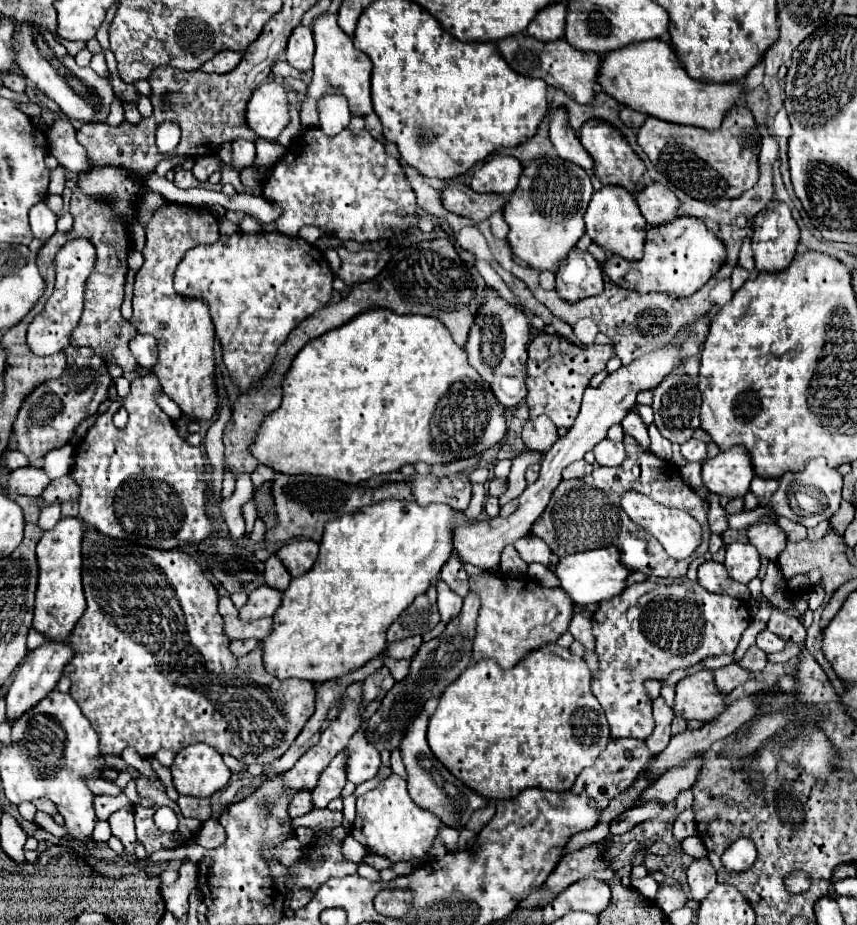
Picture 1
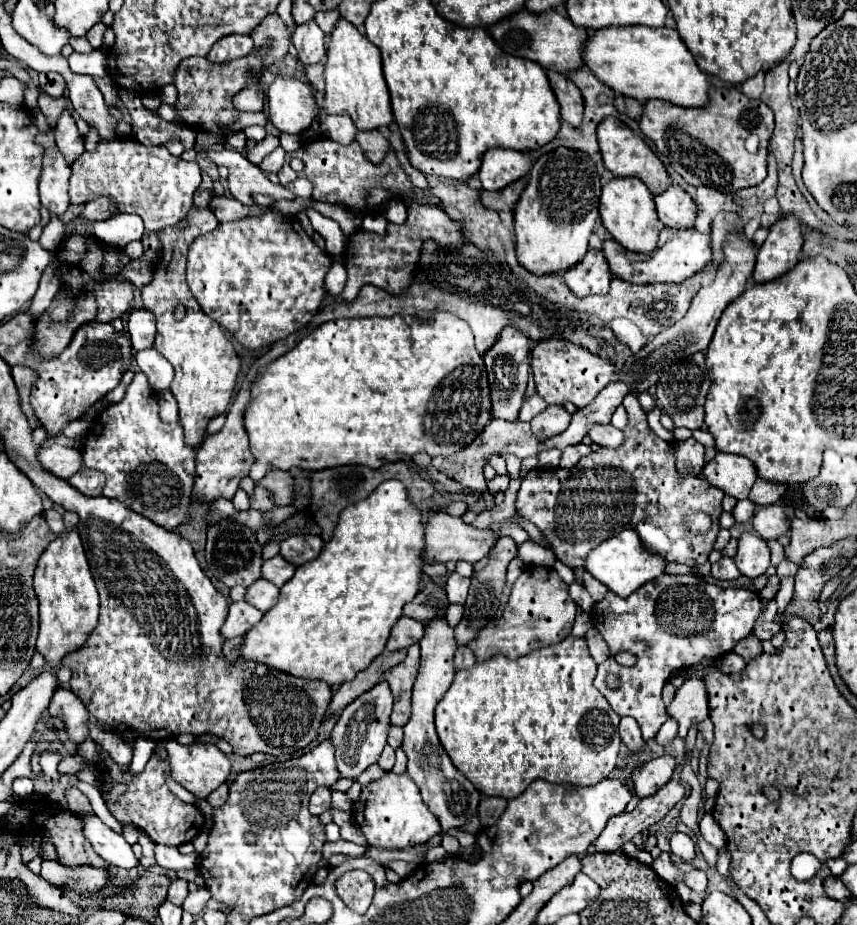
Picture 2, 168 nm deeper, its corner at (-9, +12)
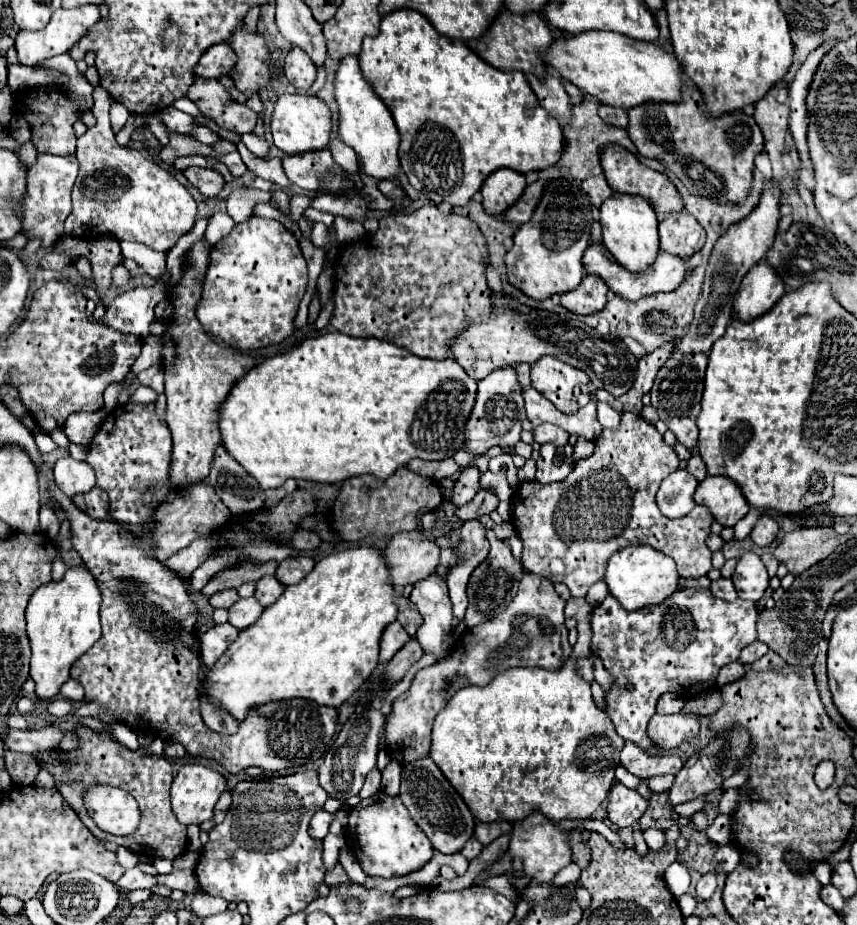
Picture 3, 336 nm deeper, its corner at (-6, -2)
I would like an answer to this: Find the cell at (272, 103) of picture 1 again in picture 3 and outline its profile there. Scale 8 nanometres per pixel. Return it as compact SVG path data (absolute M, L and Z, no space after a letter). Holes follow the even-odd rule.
M285 93L275 103L271 135L273 135L275 145L285 155L297 155L297 153L325 149L329 145L329 133L331 133L331 109L319 97Z

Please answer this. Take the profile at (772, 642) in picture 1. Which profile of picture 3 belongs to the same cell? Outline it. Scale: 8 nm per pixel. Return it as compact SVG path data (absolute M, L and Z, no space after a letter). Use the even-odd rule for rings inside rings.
M755 641L755 643L747 645L747 647L741 651L741 655L739 655L739 661L741 661L743 665L755 663L755 661L757 661L757 659L761 659L761 657L763 657L767 651L769 651L769 649L765 647L765 643L759 643L759 641Z

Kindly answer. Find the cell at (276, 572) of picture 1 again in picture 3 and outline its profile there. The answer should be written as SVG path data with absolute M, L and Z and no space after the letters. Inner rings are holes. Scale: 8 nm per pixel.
M263 577L261 581L257 581L257 589L255 589L255 599L263 605L263 607L269 607L273 605L279 595L283 593L283 585L275 579L275 577Z

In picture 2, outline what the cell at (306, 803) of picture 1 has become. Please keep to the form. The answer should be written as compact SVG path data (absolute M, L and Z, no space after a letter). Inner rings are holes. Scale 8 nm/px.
M318 787L308 803L308 809L312 815L320 815L330 809L330 789L328 787Z

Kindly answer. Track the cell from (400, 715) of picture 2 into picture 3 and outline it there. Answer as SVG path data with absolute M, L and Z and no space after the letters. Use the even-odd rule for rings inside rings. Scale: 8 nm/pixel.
M525 573L515 601L511 601L503 613L487 623L481 623L479 627L467 629L443 663L421 669L411 687L395 699L385 729L389 757L401 765L407 765L415 759L423 759L423 755L429 755L435 715L445 707L455 691L467 685L483 687L511 667L541 667L551 671L561 669L573 651L567 641L563 609L565 601L557 595L551 581Z

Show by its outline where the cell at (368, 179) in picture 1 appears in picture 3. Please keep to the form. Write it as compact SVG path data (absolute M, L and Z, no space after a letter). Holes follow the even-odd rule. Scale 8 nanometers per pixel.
M293 195L293 197L291 197L291 213L289 213L289 217L291 217L293 221L297 221L297 219L301 217L301 213L307 209L307 203L309 203L307 197Z

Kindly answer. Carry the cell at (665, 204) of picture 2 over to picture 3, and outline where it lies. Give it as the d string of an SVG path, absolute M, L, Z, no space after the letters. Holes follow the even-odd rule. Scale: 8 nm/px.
M687 211L673 213L659 223L661 249L681 259L695 255L705 245L705 229Z

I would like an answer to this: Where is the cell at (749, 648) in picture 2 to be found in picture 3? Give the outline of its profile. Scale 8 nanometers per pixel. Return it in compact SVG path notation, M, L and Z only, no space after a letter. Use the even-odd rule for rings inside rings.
M733 661L729 665L725 665L721 671L719 671L719 677L717 677L717 687L725 687L727 683L731 681L739 681L739 677L745 675L745 669L739 661Z

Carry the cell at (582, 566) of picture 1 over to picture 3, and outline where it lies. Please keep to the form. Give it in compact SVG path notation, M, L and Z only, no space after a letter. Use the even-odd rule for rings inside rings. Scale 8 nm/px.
M629 545L625 549L619 549L609 559L603 579L609 585L609 593L627 611L637 611L647 605L657 605L679 589L679 573L675 561L649 545Z

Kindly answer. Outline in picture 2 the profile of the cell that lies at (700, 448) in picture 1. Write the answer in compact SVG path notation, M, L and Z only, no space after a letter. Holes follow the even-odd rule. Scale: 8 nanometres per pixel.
M694 437L686 441L678 441L674 445L676 469L680 475L698 475L704 467L704 445Z

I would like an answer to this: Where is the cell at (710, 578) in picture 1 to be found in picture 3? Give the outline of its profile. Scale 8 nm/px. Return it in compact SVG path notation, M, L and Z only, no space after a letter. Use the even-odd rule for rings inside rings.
M717 579L717 581L711 581L711 593L723 601L735 601L737 599L737 591L733 587L733 581L731 579Z

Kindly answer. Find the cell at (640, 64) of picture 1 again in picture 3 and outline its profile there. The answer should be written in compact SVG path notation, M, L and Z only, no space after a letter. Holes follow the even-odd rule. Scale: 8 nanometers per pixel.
M583 31L555 39L551 51L547 51L547 65L557 69L565 81L605 105L631 109L647 101L681 101L681 65L675 55L665 53L655 43L637 41L621 33Z

